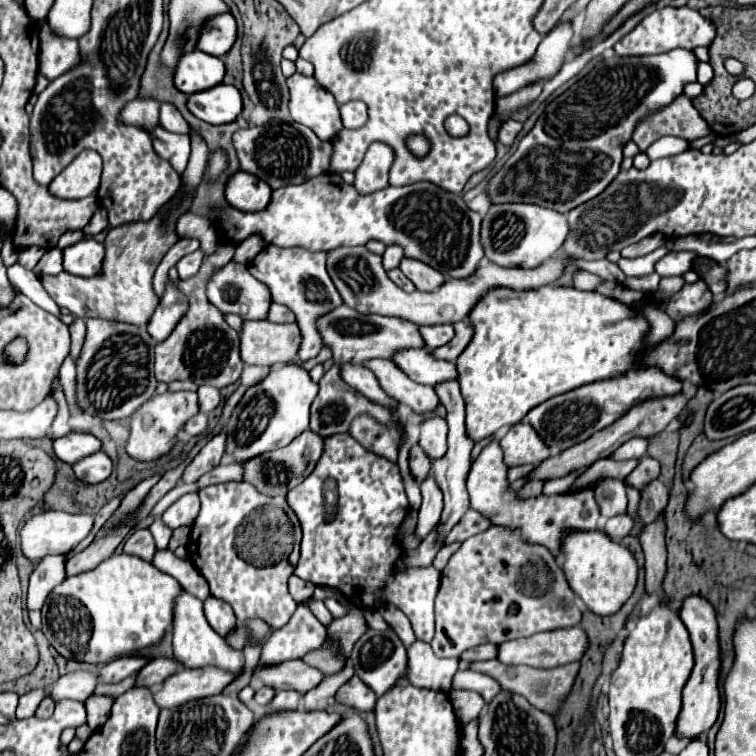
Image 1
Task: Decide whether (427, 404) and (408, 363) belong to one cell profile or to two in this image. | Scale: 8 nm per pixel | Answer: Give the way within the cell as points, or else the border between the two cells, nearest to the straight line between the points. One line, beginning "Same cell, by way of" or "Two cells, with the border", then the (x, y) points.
Two cells, with the border (391, 359), (404, 374), (408, 375), (410, 380), (435, 387)

